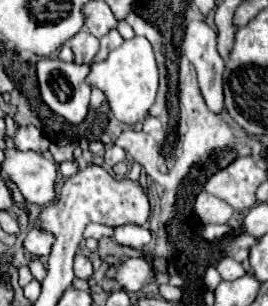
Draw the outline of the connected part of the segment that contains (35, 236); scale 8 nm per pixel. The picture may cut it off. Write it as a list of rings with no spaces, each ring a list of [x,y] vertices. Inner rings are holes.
[[[38,224],[28,232],[28,236],[24,240],[26,252],[34,254],[34,256],[44,256],[44,254],[48,256],[52,250],[52,244],[54,244],[54,236],[48,230],[40,228]]]

